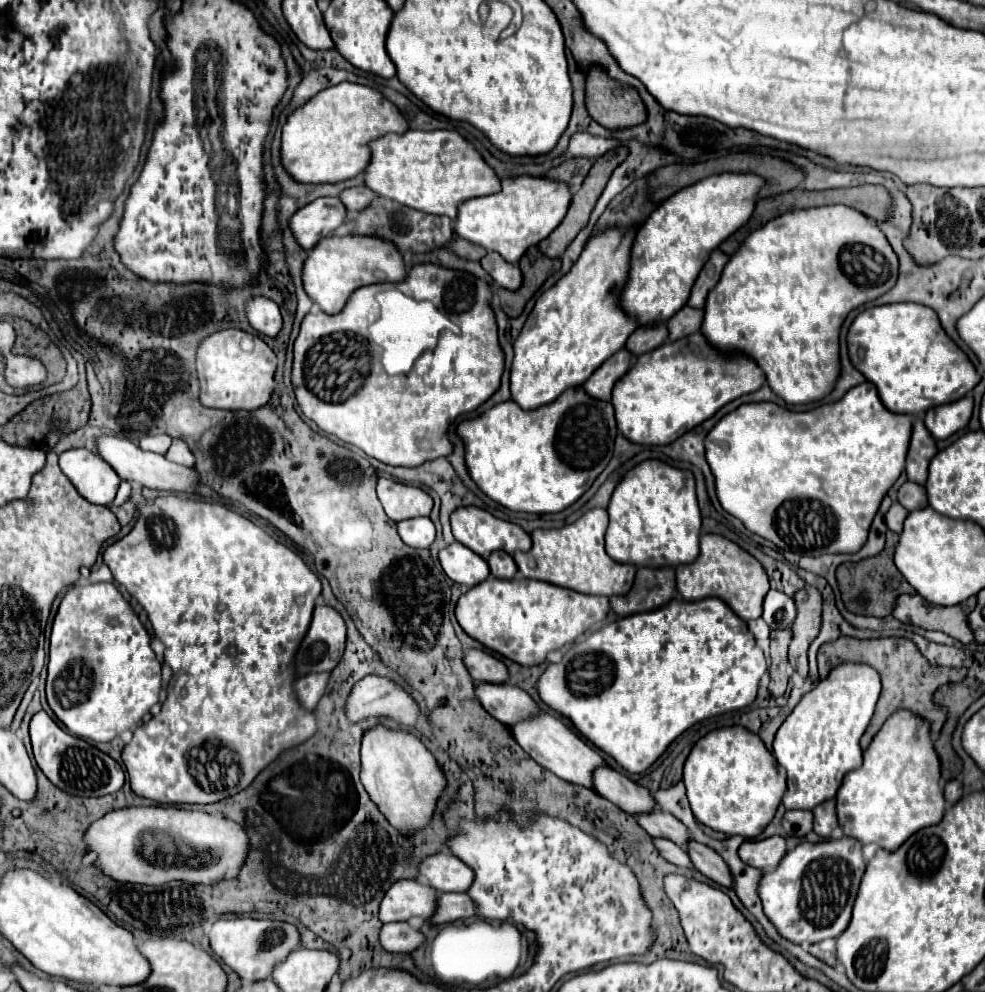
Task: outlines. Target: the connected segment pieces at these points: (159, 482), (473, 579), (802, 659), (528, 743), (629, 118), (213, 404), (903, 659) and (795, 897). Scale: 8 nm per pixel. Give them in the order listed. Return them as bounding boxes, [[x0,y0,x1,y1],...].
[[95,434,199,492],[439,542,489,586],[789,588,821,678],[511,710,603,788],[587,68,647,130],[195,328,277,410],[817,636,965,750],[757,838,863,944]]

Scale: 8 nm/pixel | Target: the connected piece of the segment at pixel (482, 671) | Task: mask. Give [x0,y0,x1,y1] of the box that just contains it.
[463,648,507,682]

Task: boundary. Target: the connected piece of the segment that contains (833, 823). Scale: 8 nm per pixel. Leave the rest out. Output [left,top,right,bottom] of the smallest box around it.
[813,800,837,838]

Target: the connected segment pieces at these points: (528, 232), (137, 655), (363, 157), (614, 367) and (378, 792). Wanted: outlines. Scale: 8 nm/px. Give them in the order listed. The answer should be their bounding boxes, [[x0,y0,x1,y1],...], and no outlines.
[[453,176,571,264],[47,584,161,762],[281,82,407,184],[583,348,635,400],[361,726,445,834]]

